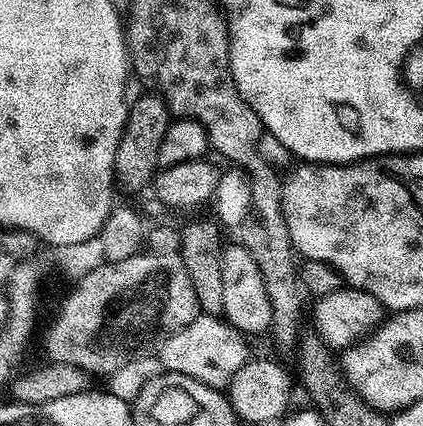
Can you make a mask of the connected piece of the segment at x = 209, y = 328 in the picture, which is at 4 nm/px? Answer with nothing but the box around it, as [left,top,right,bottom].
[159,314,251,390]

